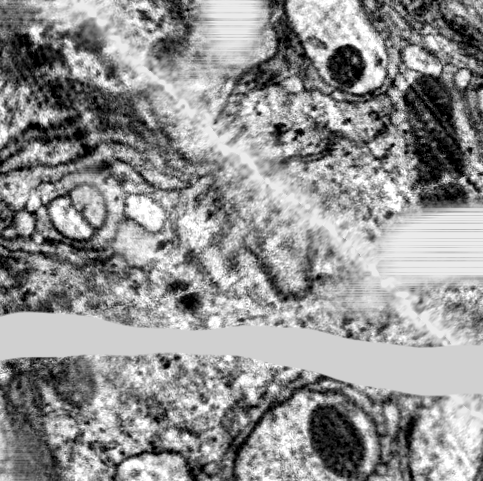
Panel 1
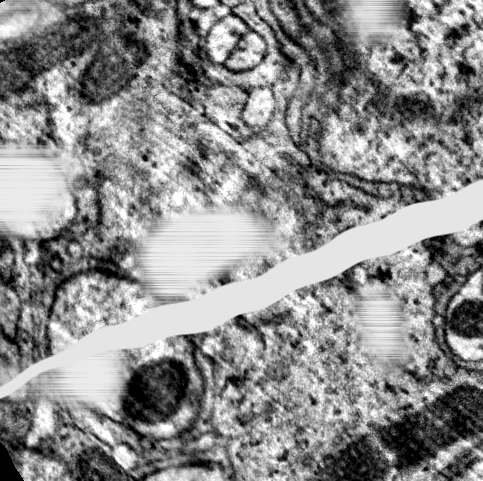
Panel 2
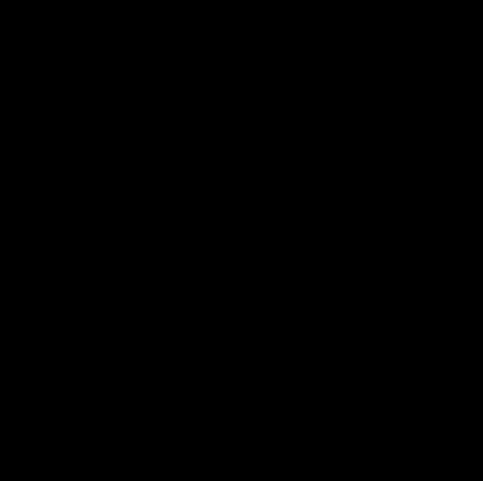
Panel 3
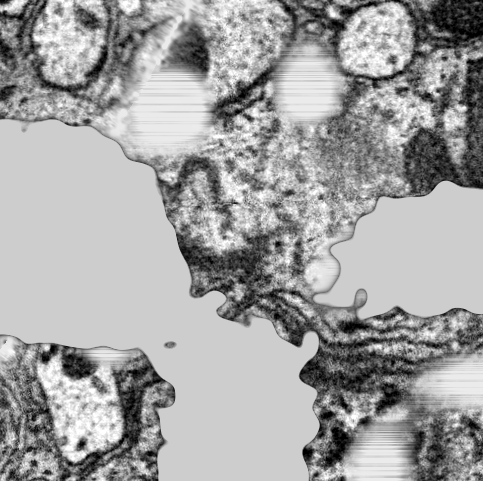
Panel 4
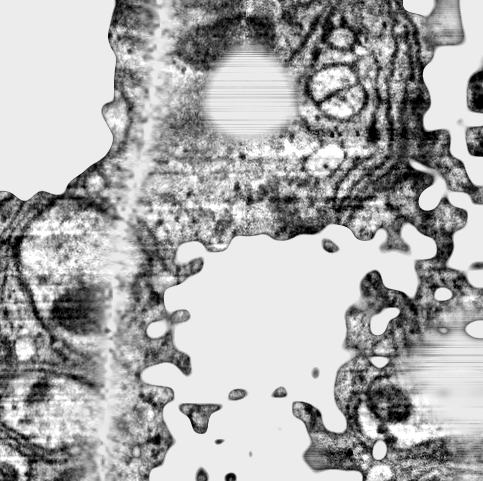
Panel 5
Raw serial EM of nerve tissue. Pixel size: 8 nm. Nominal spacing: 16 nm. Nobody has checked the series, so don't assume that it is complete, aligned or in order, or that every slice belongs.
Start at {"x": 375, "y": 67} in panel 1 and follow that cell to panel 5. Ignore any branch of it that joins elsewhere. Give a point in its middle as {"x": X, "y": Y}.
{"x": 403, "y": 410}

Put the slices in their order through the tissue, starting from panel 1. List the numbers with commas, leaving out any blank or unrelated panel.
1, 2, 4, 5

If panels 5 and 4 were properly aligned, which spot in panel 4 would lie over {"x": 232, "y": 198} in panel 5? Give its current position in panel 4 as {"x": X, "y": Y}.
{"x": 277, "y": 188}

